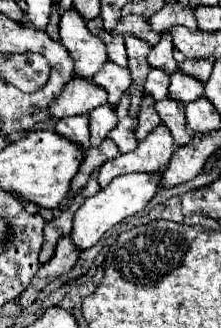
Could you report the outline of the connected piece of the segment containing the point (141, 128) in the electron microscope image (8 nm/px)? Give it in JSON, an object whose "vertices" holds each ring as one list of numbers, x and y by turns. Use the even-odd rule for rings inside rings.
{"vertices":[[142,97,142,103,140,103,140,111,138,111,138,127,134,131,134,137,138,141,142,141,152,129,156,129,160,125,160,117,154,109,154,99,152,97]]}

